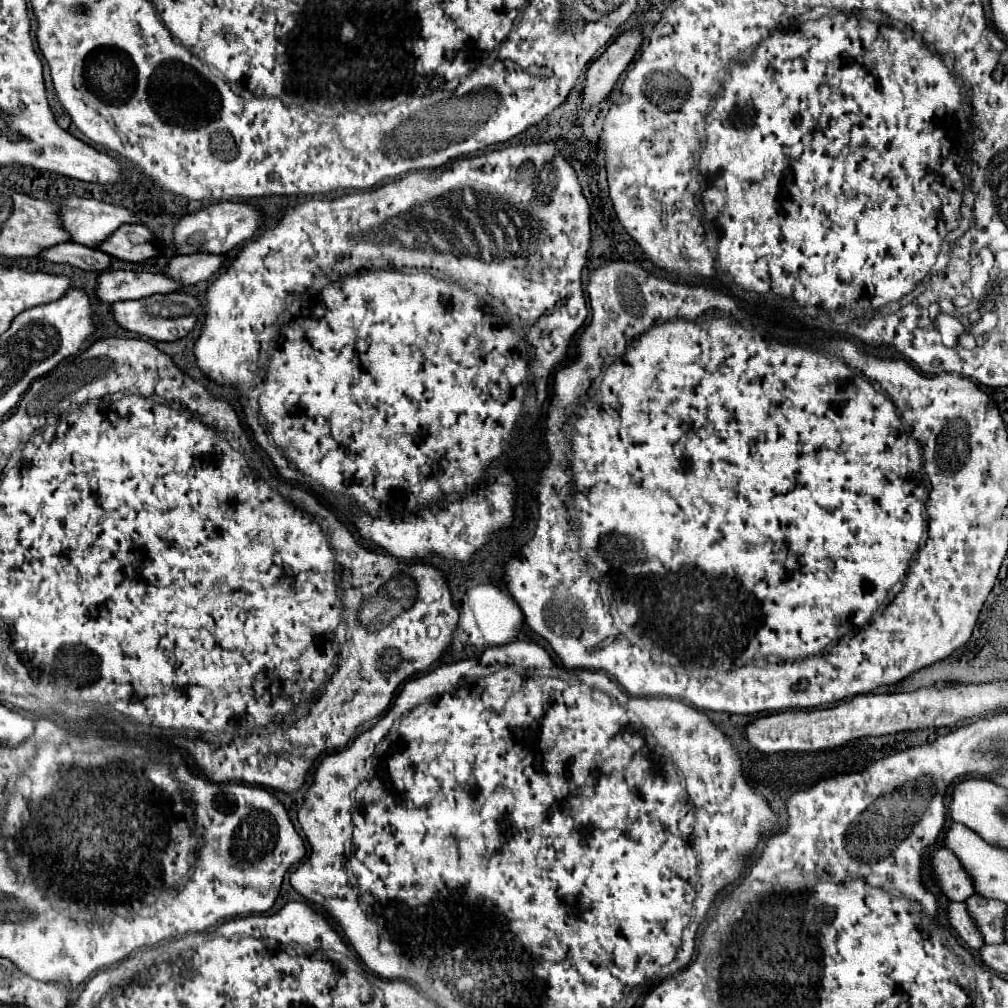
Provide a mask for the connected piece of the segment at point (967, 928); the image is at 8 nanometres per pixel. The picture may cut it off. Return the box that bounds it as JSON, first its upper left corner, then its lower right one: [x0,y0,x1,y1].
[948,902,984,950]

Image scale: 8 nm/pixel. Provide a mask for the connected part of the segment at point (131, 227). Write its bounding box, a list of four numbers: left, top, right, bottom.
[98,224,156,262]

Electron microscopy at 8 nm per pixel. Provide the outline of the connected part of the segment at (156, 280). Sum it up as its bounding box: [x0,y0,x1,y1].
[96,270,180,304]

